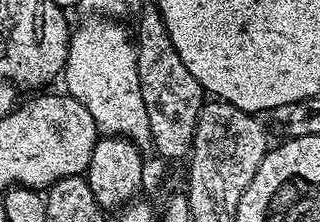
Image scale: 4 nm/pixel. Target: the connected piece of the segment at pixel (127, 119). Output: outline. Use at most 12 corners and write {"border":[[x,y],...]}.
{"border":[[88,18],[62,81],[97,133],[144,134],[131,31]]}

